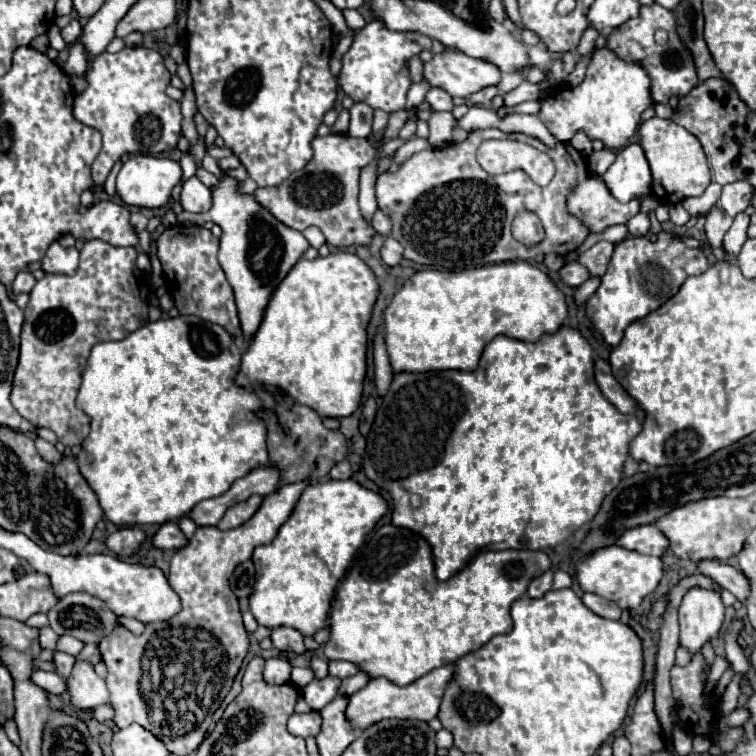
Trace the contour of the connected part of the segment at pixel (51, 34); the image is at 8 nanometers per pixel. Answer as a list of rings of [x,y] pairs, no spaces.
[[[53,24],[47,33],[49,46],[57,51],[61,51],[67,47],[63,38],[61,38],[60,31],[59,27],[56,24]]]

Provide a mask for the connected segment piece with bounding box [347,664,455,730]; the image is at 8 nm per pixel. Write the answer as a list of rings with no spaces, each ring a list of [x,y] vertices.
[[[445,664],[441,668],[431,670],[429,674],[421,676],[419,680],[415,680],[407,686],[397,686],[383,676],[373,678],[363,690],[359,690],[351,696],[351,702],[347,706],[347,718],[351,720],[353,728],[357,728],[357,730],[363,730],[385,718],[399,718],[399,720],[415,718],[415,720],[429,722],[437,716],[443,692],[445,692],[447,684],[453,680],[453,674],[455,674],[455,664]]]

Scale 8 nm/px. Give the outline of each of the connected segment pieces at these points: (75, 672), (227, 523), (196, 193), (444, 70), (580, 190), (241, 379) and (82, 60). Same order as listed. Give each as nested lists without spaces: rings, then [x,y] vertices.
[[[77,660],[69,676],[69,694],[71,702],[79,710],[93,710],[95,706],[109,704],[109,690],[105,680],[99,678],[93,670],[93,664]]]
[[[251,496],[251,498],[243,500],[243,502],[231,506],[231,508],[225,512],[225,516],[219,520],[217,526],[219,526],[221,530],[231,530],[231,528],[241,526],[243,522],[247,522],[247,520],[257,512],[257,508],[261,506],[261,500],[263,500],[261,496]]]
[[[193,176],[183,182],[179,204],[187,212],[207,212],[207,208],[211,208],[211,192],[197,176]]]
[[[445,50],[435,54],[423,70],[423,76],[431,86],[447,90],[451,96],[469,98],[487,86],[497,86],[501,72],[495,64],[471,58],[459,50]]]
[[[591,176],[575,188],[575,216],[583,220],[589,232],[603,232],[613,224],[627,224],[641,210],[641,198],[621,204],[599,176]]]
[[[331,252],[325,258],[299,260],[287,278],[275,290],[265,318],[243,354],[237,384],[255,390],[261,384],[281,388],[295,402],[315,408],[321,416],[351,416],[363,396],[363,380],[367,372],[367,326],[379,296],[379,282],[373,270],[351,252]]]
[[[77,42],[77,44],[73,44],[73,46],[71,46],[69,58],[67,58],[67,62],[65,62],[63,70],[65,70],[67,74],[81,76],[81,74],[85,74],[85,68],[87,68],[87,52],[85,52],[83,44],[79,44],[79,42]]]

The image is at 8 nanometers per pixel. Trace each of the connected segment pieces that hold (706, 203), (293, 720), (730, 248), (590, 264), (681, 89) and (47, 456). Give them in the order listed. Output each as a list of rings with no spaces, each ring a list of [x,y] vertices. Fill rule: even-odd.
[[[709,184],[707,190],[697,198],[685,198],[681,204],[691,216],[703,216],[709,212],[709,208],[719,200],[721,188],[717,184]]]
[[[311,710],[307,714],[293,714],[289,718],[289,732],[299,738],[317,736],[321,730],[321,714]]]
[[[745,212],[737,214],[733,220],[733,226],[729,228],[729,232],[723,238],[723,250],[729,256],[737,256],[741,252],[741,246],[747,240],[747,228],[749,228],[749,216]]]
[[[601,240],[601,242],[593,244],[587,252],[583,252],[581,258],[579,258],[579,262],[589,268],[591,276],[603,276],[603,272],[607,270],[607,264],[611,260],[613,248],[615,248],[615,244]]]
[[[653,4],[653,6],[641,6],[641,12],[637,18],[631,18],[629,22],[625,22],[623,26],[619,26],[617,30],[613,30],[607,38],[607,46],[623,60],[627,62],[639,62],[641,66],[645,66],[645,70],[651,76],[651,96],[655,102],[663,102],[667,104],[671,96],[685,96],[687,92],[691,92],[697,84],[697,68],[693,62],[691,52],[683,46],[679,34],[677,34],[677,18],[671,10]],[[663,28],[669,34],[669,42],[667,46],[659,46],[653,38],[653,34]]]
[[[37,438],[37,440],[35,440],[35,446],[37,446],[37,450],[39,450],[39,454],[41,454],[41,458],[43,458],[45,462],[49,462],[49,464],[59,464],[59,462],[61,462],[63,454],[59,454],[57,448],[55,448],[53,444],[49,444],[47,440]]]

